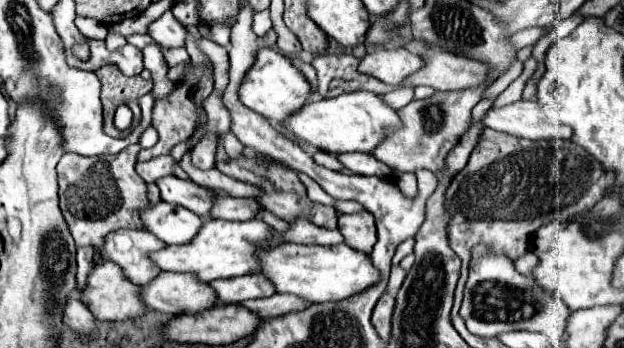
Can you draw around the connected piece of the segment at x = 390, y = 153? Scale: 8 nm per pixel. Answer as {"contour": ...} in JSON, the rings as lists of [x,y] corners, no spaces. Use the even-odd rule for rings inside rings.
{"contour":[[[489,84],[461,90],[461,92],[441,92],[433,94],[425,100],[413,100],[405,108],[399,110],[403,128],[389,134],[389,138],[377,146],[373,156],[397,172],[415,172],[415,170],[431,170],[437,176],[445,172],[445,158],[447,154],[459,144],[461,136],[467,132],[471,124],[471,110],[481,100]]]}

